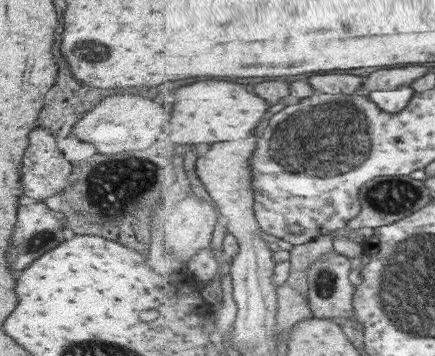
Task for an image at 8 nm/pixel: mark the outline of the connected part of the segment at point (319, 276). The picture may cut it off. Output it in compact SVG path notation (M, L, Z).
M332 251L321 256L306 270L307 295L309 297L310 307L314 318L351 318L355 321L354 295L356 295L356 286L351 283L351 261L345 255L340 255Z

